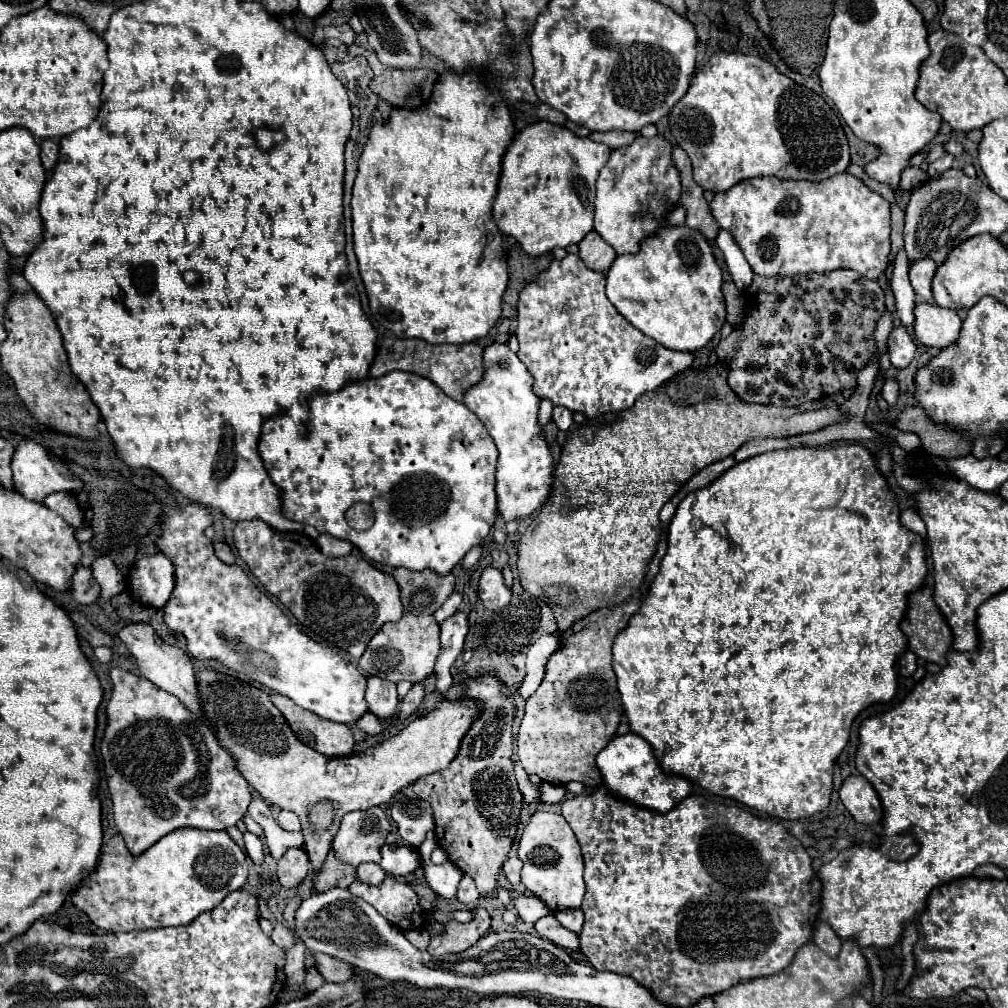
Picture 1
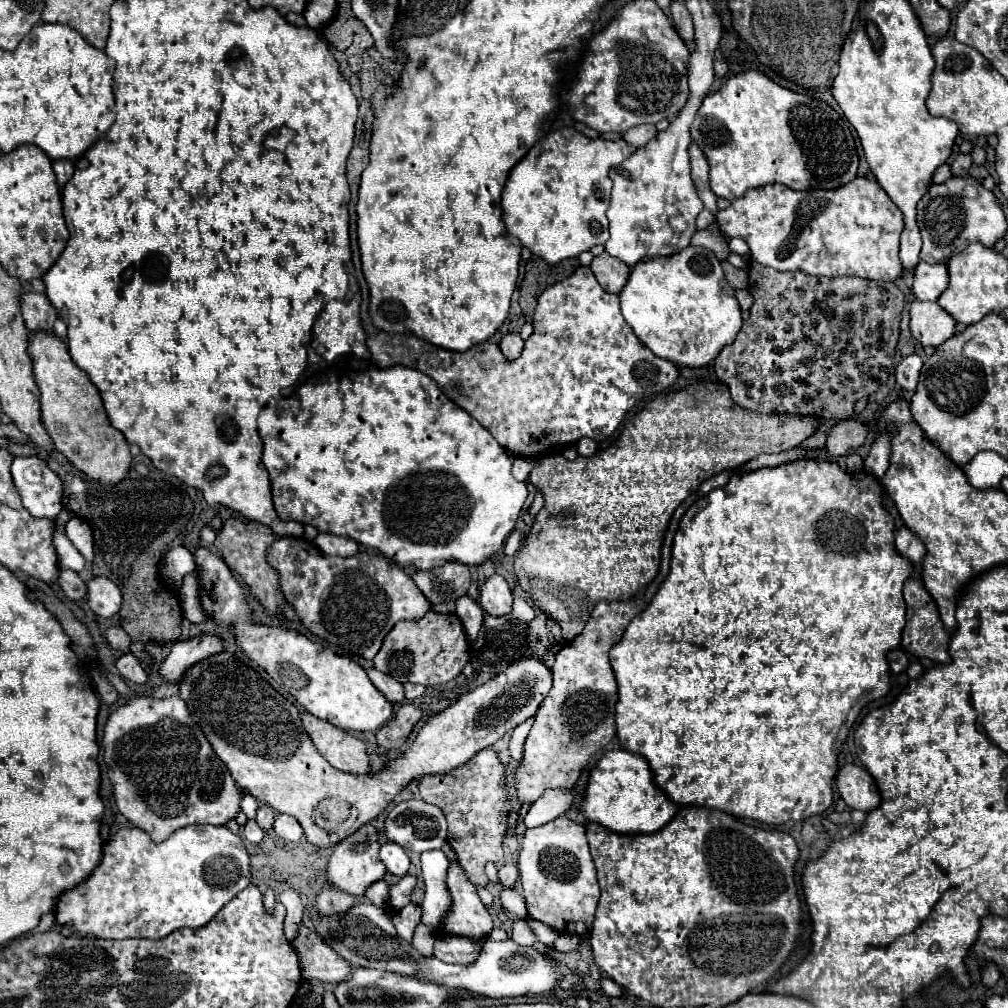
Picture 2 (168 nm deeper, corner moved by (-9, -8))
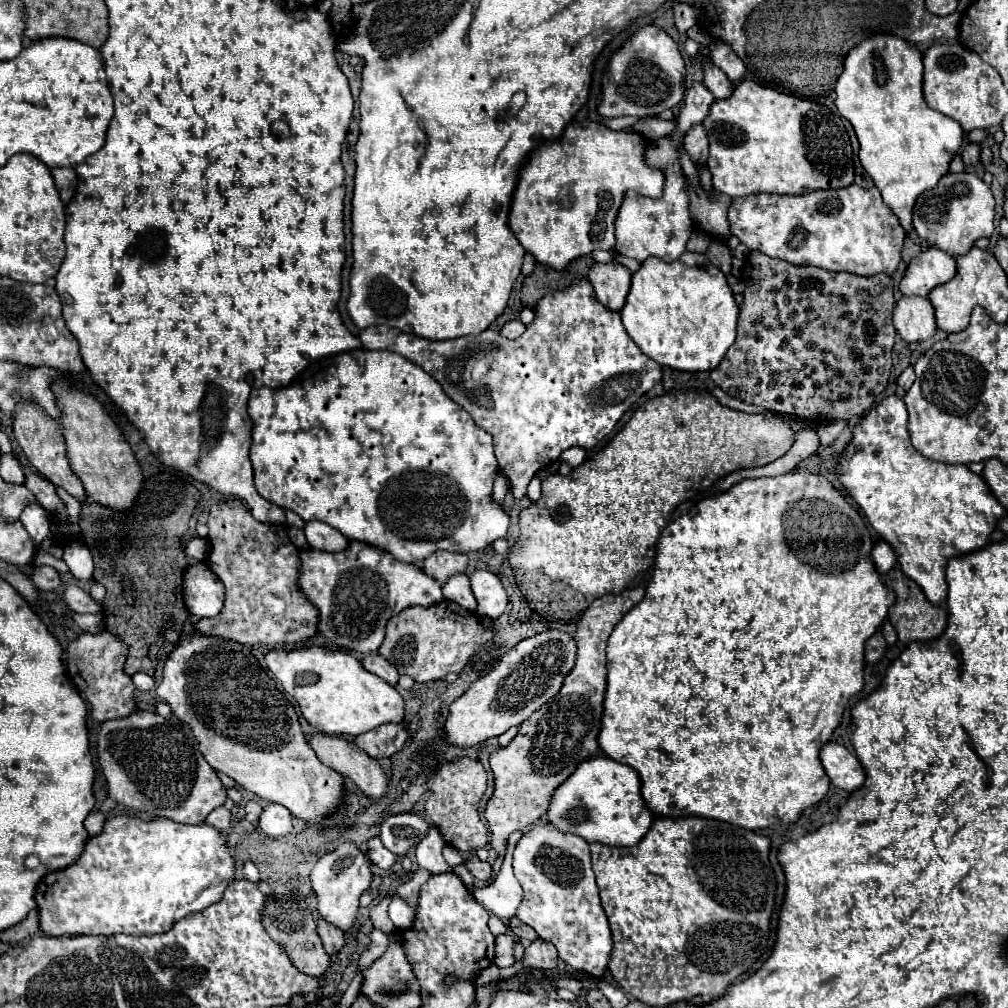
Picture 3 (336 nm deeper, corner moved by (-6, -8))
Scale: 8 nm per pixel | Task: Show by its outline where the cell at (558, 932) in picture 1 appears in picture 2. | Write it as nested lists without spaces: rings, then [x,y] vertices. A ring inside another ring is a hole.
[[[525,918],[525,922],[529,924],[529,928],[531,928],[531,930],[533,930],[533,934],[537,936],[537,940],[539,940],[541,944],[545,944],[545,946],[553,944],[553,942],[555,942],[555,940],[559,938],[559,932],[557,932],[557,930],[549,928],[549,926],[545,926],[545,924],[537,922],[537,920],[531,920],[531,918]]]

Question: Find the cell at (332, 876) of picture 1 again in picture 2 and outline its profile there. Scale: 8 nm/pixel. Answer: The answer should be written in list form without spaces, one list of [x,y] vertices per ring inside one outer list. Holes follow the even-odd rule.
[[[325,886],[317,898],[317,912],[319,916],[337,916],[347,914],[347,910],[355,904],[355,898],[349,898],[349,894],[337,894],[337,890],[329,890]]]

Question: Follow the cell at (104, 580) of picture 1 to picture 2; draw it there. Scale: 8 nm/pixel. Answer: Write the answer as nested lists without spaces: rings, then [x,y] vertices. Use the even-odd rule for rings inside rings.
[[[93,578],[87,584],[87,604],[95,614],[111,618],[121,608],[121,590],[107,578]]]

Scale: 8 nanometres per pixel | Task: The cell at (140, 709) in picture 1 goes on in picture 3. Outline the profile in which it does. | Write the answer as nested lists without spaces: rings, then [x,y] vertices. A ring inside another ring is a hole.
[[[136,710],[126,718],[106,720],[98,734],[98,762],[108,782],[108,796],[114,802],[132,810],[150,812],[158,818],[168,818],[180,824],[202,824],[206,816],[214,808],[224,806],[228,798],[226,788],[216,776],[214,768],[210,768],[210,764],[200,754],[198,740],[194,738],[190,726],[180,722],[174,714],[166,718],[152,710]]]

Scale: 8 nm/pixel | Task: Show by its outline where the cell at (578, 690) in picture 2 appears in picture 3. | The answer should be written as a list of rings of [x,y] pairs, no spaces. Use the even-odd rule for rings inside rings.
[[[622,594],[600,596],[588,606],[574,632],[578,648],[576,664],[560,692],[520,724],[518,736],[506,748],[490,754],[496,784],[486,804],[486,822],[490,828],[490,846],[498,854],[506,850],[508,836],[514,830],[524,830],[544,818],[554,788],[566,782],[582,760],[597,754],[606,694],[606,642],[626,612],[628,604]]]

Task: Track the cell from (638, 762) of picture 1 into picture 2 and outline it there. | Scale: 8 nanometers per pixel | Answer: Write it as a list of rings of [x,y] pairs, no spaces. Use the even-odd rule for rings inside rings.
[[[625,750],[605,752],[593,770],[589,772],[581,802],[579,814],[585,822],[597,822],[599,826],[615,832],[615,834],[649,834],[651,830],[659,830],[665,826],[677,810],[677,804],[669,802],[657,786],[653,786],[653,776],[645,758],[629,754]]]

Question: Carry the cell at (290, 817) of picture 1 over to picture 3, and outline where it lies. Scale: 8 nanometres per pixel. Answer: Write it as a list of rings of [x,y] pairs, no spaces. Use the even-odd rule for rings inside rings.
[[[266,804],[258,822],[260,830],[272,838],[286,836],[292,832],[292,814],[280,804]]]

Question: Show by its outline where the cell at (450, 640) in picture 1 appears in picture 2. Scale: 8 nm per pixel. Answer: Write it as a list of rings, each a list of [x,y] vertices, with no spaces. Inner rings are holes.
[[[469,594],[457,598],[455,604],[457,604],[457,616],[463,622],[463,628],[465,628],[467,638],[471,642],[475,642],[477,632],[479,632],[479,628],[483,624],[483,610],[481,610],[481,606]]]

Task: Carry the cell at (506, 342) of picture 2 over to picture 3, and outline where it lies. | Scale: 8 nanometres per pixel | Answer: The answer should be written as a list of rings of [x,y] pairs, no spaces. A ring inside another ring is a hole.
[[[510,320],[510,322],[506,322],[504,326],[502,326],[502,330],[500,330],[500,334],[504,336],[504,338],[520,338],[522,334],[524,334],[524,330],[526,330],[526,326],[520,322],[520,320]]]

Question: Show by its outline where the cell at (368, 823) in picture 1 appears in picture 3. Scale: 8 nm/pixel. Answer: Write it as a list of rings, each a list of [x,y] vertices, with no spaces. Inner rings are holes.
[[[342,842],[334,852],[324,854],[316,862],[310,878],[312,878],[312,888],[316,892],[316,898],[318,898],[318,912],[322,914],[324,920],[336,924],[344,932],[352,928],[356,920],[356,912],[358,912],[358,898],[372,884],[370,866],[372,866],[370,858],[366,858],[366,854],[354,842]]]

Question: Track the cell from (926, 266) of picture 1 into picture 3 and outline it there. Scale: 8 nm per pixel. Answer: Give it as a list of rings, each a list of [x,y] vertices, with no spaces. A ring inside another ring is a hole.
[[[928,250],[918,254],[906,268],[900,282],[904,296],[928,296],[940,284],[946,284],[956,274],[956,260],[940,250]]]

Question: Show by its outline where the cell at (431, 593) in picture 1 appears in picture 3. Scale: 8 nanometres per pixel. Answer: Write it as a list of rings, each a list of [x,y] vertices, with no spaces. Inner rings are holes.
[[[434,552],[430,558],[424,560],[422,570],[440,584],[446,584],[454,574],[464,574],[466,566],[468,566],[468,556],[464,554]]]

